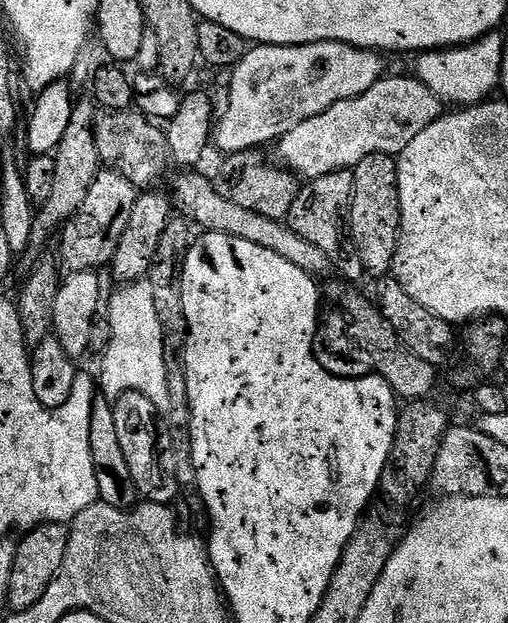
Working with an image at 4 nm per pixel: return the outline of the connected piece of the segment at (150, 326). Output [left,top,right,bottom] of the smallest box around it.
[97,278,169,410]

